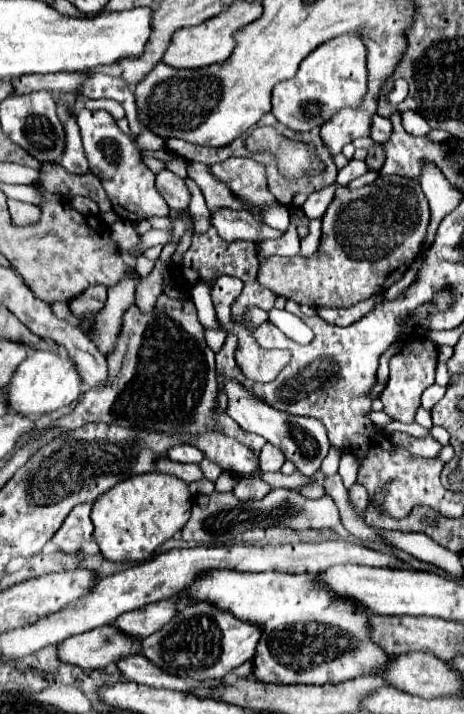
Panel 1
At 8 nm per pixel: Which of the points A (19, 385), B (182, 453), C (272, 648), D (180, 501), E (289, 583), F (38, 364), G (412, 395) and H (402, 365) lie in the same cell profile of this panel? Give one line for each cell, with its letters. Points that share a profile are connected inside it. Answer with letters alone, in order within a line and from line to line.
A F
B
C E
D
G H

